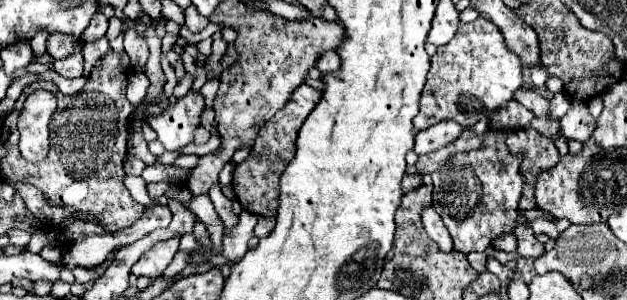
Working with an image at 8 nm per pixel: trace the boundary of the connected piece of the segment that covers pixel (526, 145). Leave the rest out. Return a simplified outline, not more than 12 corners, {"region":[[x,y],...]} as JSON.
{"region":[[527,126],[507,132],[507,150],[523,156],[519,210],[537,208],[535,184],[557,166],[551,138]]}

